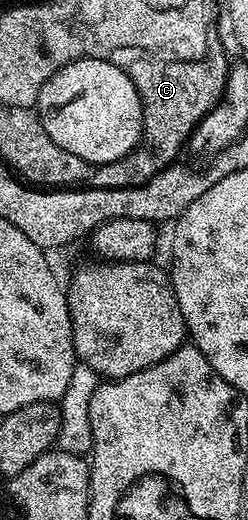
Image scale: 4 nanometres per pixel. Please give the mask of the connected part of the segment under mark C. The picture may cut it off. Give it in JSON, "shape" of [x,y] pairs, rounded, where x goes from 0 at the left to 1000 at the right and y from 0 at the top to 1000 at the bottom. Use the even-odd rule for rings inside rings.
{"shape":[[[569,88],[460,94],[444,110],[448,119],[512,138],[540,169],[556,169],[556,185],[581,202],[581,262],[565,267],[565,279],[492,308],[460,308],[444,315],[383,321],[363,344],[367,362],[524,362],[601,350],[625,335],[653,331],[722,306],[710,302],[722,300],[726,287],[738,290],[754,283],[762,265],[790,252],[790,242],[867,208],[903,181],[919,135],[887,135],[887,119],[871,119],[871,127],[677,127],[690,113],[577,96]]]}

